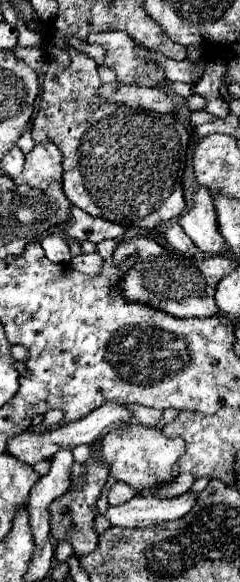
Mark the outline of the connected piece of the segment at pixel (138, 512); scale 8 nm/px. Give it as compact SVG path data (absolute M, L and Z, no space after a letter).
M181 494L177 498L153 498L153 496L135 496L133 500L121 506L109 506L105 518L111 526L129 526L129 528L147 528L149 524L177 520L185 516L195 504L195 496Z

